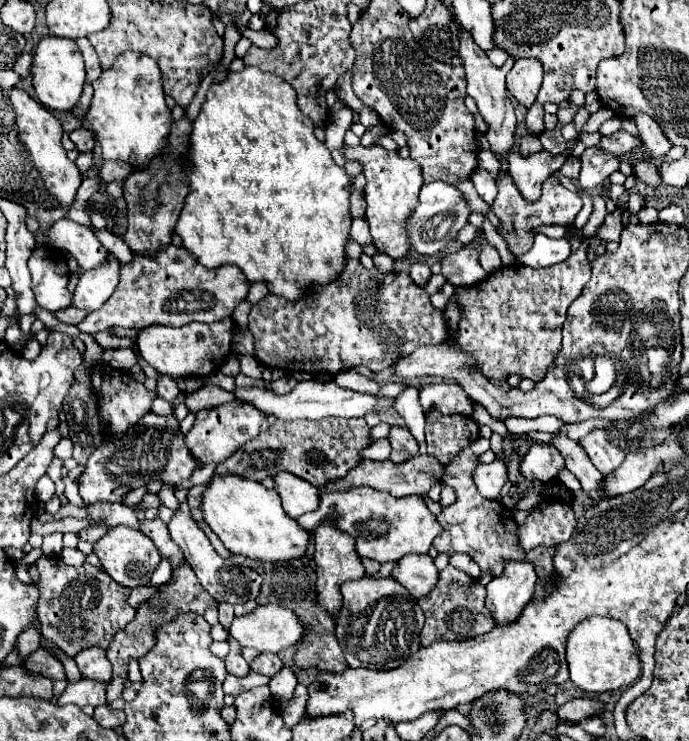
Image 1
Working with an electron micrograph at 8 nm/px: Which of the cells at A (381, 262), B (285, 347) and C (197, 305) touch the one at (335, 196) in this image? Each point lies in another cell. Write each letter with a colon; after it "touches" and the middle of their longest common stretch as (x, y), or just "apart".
A: apart
B: touches (312, 288)
C: touches (218, 267)

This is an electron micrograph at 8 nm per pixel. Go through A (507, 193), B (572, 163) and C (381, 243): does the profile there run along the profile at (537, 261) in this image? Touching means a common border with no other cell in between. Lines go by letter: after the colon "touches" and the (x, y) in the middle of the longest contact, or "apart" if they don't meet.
A: touches (530, 247)
B: apart
C: apart

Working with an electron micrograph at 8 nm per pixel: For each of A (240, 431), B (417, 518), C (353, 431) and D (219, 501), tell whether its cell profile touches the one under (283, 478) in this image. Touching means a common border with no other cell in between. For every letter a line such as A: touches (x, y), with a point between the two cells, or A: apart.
A: apart
B: touches (311, 510)
C: touches (299, 477)
D: touches (282, 506)

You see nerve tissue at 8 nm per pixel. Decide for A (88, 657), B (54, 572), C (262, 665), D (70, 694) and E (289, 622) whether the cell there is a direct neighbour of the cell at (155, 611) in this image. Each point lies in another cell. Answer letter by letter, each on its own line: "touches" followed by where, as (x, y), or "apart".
A: touches (110, 664)
B: touches (121, 630)
C: apart
D: touches (105, 694)
E: apart

